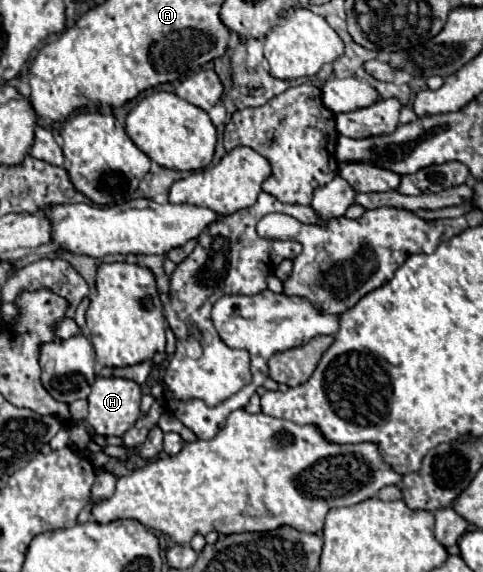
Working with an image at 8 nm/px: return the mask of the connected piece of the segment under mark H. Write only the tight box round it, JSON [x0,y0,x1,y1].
[87,378,141,436]

